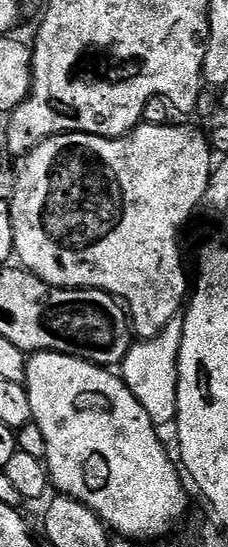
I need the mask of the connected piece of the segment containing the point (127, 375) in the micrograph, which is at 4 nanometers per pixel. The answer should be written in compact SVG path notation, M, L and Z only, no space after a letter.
M177 314L164 331L153 339L140 339L130 343L129 353L122 358L119 365L119 375L127 390L131 390L131 394L157 428L163 428L168 423L170 425L177 417L177 358L178 348L182 344L183 320L184 317Z

